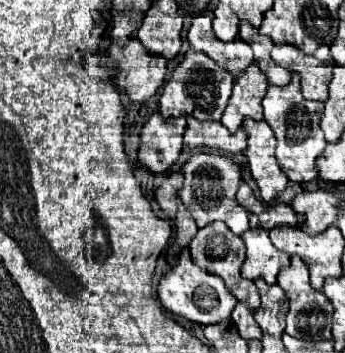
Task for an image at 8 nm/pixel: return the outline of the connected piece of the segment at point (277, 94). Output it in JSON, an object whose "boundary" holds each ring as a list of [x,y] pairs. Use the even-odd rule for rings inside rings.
{"boundary":[[[293,74],[291,82],[283,88],[269,86],[263,98],[265,122],[271,126],[277,138],[277,162],[291,182],[303,184],[303,182],[313,182],[317,178],[315,158],[325,150],[325,144],[327,144],[319,128],[321,108],[323,108],[323,102],[313,102],[303,98],[297,74]],[[303,128],[311,128],[311,130],[303,130]]]}

